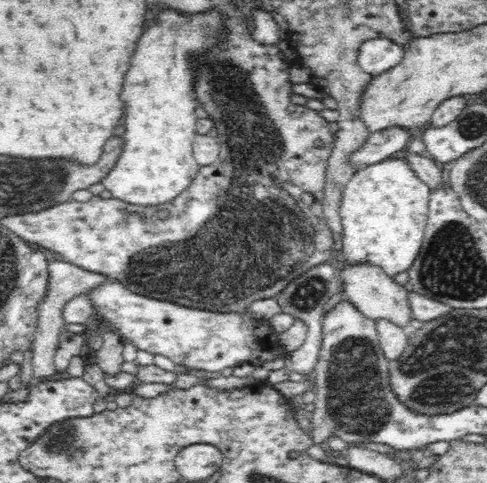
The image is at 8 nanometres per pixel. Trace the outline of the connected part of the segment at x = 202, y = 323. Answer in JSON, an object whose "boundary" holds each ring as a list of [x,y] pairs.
{"boundary":[[[119,281],[102,284],[86,296],[91,299],[100,324],[96,328],[86,326],[82,332],[86,344],[82,346],[78,360],[85,364],[96,362],[94,338],[96,335],[102,336],[106,331],[118,333],[123,342],[130,342],[138,349],[169,358],[182,370],[190,368],[216,373],[243,362],[260,366],[263,362],[288,356],[286,349],[281,348],[274,327],[269,321],[254,317],[249,309],[240,312],[212,312],[190,308],[135,294]]]}

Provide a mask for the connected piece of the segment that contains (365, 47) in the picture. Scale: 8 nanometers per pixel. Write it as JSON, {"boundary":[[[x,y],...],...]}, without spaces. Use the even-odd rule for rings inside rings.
{"boundary":[[[373,38],[361,42],[357,54],[359,70],[376,76],[396,66],[404,56],[405,47],[396,41]]]}

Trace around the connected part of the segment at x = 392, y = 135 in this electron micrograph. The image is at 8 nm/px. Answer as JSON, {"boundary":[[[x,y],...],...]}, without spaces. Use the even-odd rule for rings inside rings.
{"boundary":[[[388,127],[371,132],[366,143],[352,154],[351,166],[361,168],[401,155],[408,142],[408,132],[404,127]]]}

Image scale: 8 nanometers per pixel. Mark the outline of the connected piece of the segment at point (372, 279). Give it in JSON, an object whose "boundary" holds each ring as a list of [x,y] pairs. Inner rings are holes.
{"boundary":[[[370,263],[354,264],[354,266],[345,264],[339,276],[343,281],[340,291],[344,293],[344,299],[352,303],[364,316],[372,320],[386,319],[409,329],[408,322],[413,319],[409,293],[379,266]]]}

